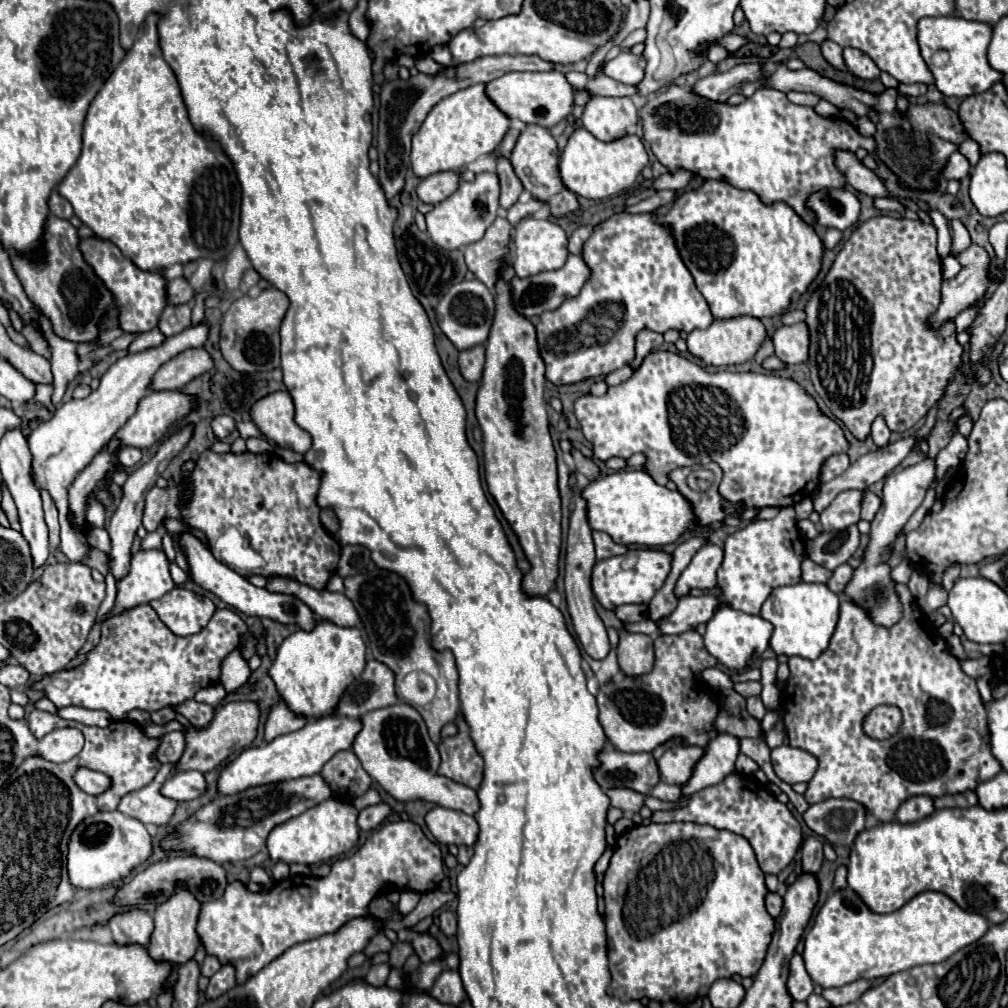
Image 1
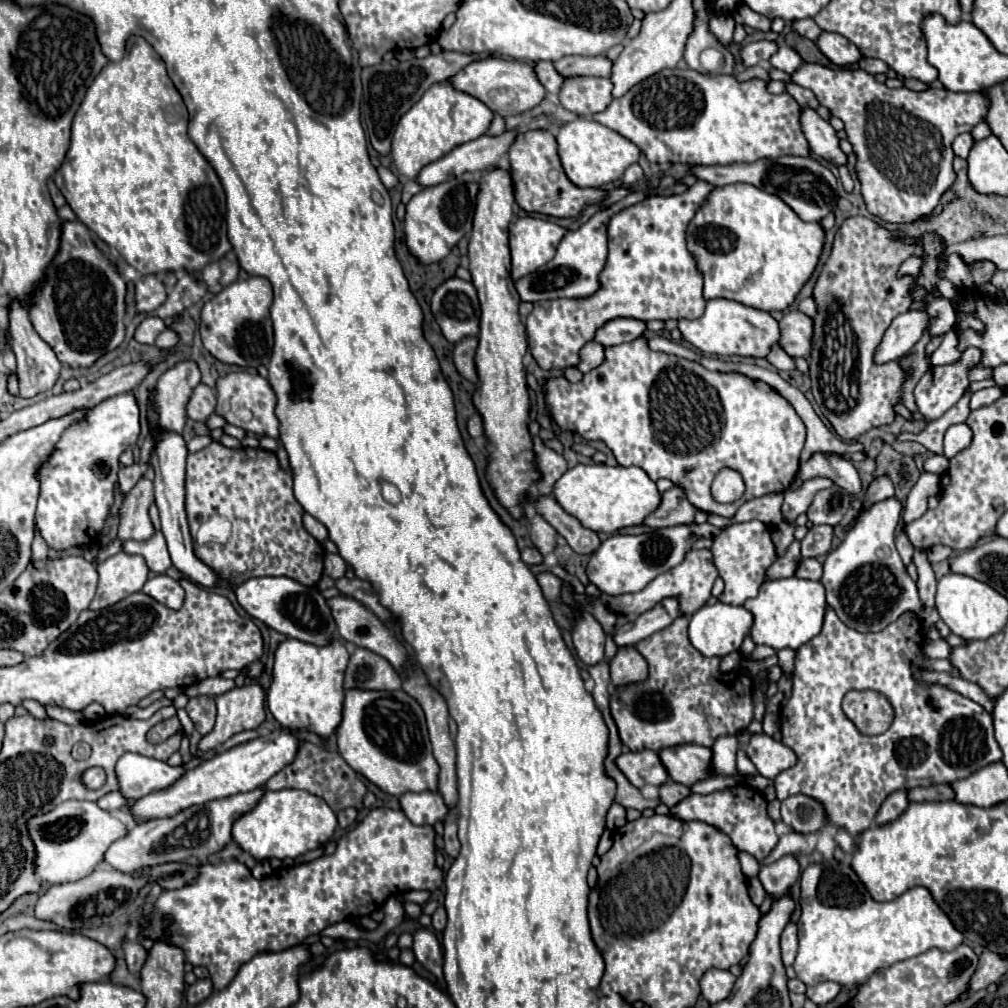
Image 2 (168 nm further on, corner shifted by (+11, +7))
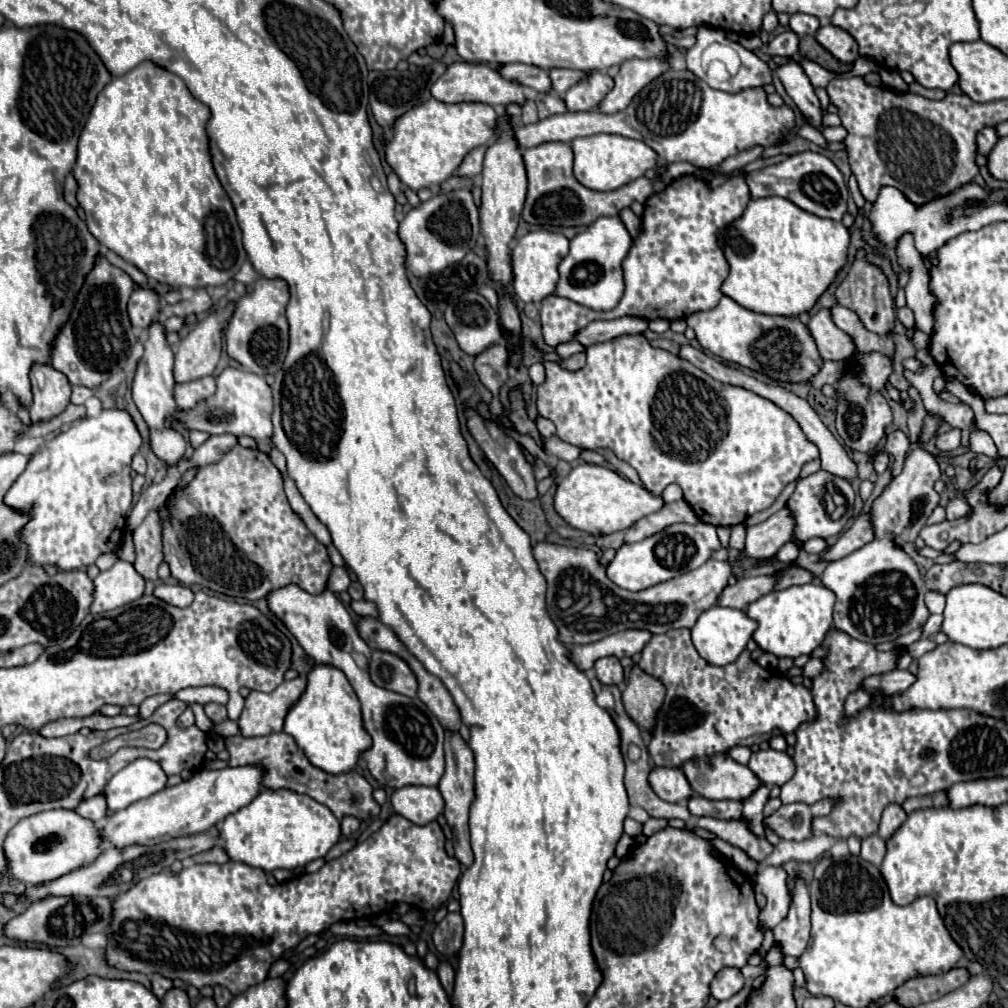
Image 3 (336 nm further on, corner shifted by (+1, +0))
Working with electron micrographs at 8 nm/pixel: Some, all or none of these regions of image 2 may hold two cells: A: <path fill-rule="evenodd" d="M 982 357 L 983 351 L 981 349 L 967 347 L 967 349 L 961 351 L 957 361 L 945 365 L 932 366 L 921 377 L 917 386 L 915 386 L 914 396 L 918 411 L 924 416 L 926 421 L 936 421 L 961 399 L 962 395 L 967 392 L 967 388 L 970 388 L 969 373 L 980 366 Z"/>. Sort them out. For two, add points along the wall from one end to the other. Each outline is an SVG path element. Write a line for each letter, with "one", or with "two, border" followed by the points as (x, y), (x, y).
A: one

